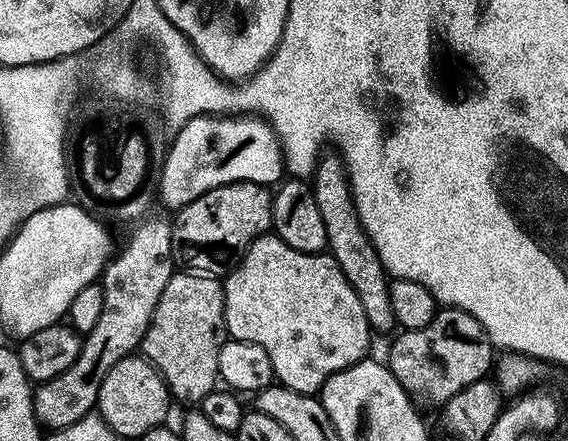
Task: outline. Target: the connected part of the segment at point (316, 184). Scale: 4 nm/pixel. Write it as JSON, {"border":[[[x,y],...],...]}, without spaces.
{"border":[[[325,153],[312,174],[312,187],[315,202],[322,215],[326,227],[327,251],[346,276],[347,282],[358,295],[362,303],[362,310],[366,314],[368,326],[373,333],[394,330],[396,317],[389,300],[388,274],[380,263],[368,234],[357,216],[356,206],[353,203],[351,183],[348,181],[347,171],[344,169],[343,159],[337,153]]]}

